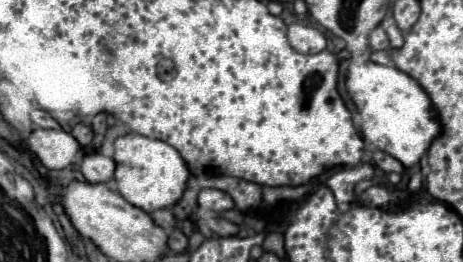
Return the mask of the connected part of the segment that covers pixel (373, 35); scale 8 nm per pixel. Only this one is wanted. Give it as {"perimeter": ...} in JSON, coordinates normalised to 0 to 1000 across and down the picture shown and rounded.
{"perimeter":[[[808,107],[808,122],[799,122],[799,183],[803,191],[838,191],[842,183],[842,160],[838,160],[838,137],[829,122],[829,107]]]}

